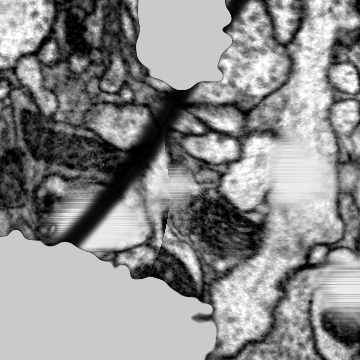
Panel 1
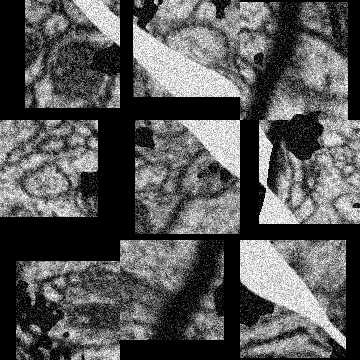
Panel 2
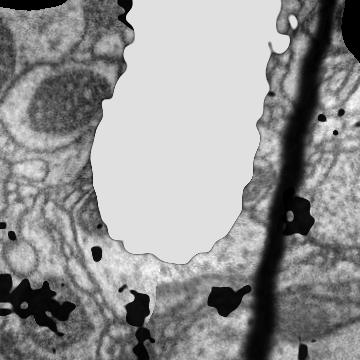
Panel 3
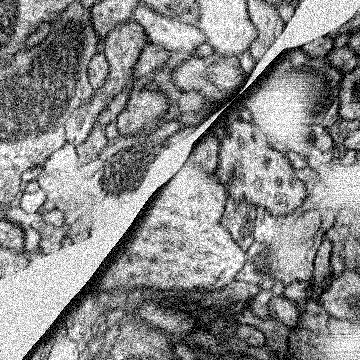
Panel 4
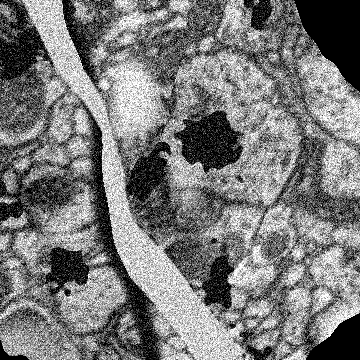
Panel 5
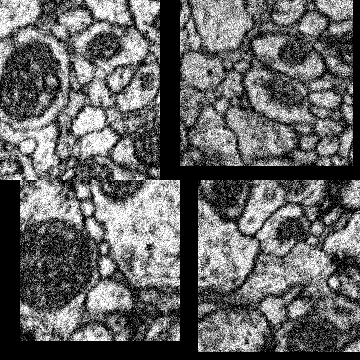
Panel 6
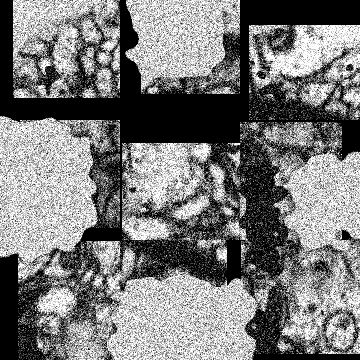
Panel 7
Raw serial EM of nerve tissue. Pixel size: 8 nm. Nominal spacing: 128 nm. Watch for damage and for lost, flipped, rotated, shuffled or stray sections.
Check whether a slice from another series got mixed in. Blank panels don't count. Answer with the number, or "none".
1

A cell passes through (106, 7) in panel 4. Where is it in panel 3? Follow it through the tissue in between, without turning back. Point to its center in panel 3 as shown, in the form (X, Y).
(45, 111)

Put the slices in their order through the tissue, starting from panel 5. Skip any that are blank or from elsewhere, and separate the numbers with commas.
5, 6, 3, 2, 7, 4

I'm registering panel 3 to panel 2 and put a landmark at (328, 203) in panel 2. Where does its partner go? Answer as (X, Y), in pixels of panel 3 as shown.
(47, 267)

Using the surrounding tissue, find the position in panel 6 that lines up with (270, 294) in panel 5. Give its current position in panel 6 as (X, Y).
(335, 188)

